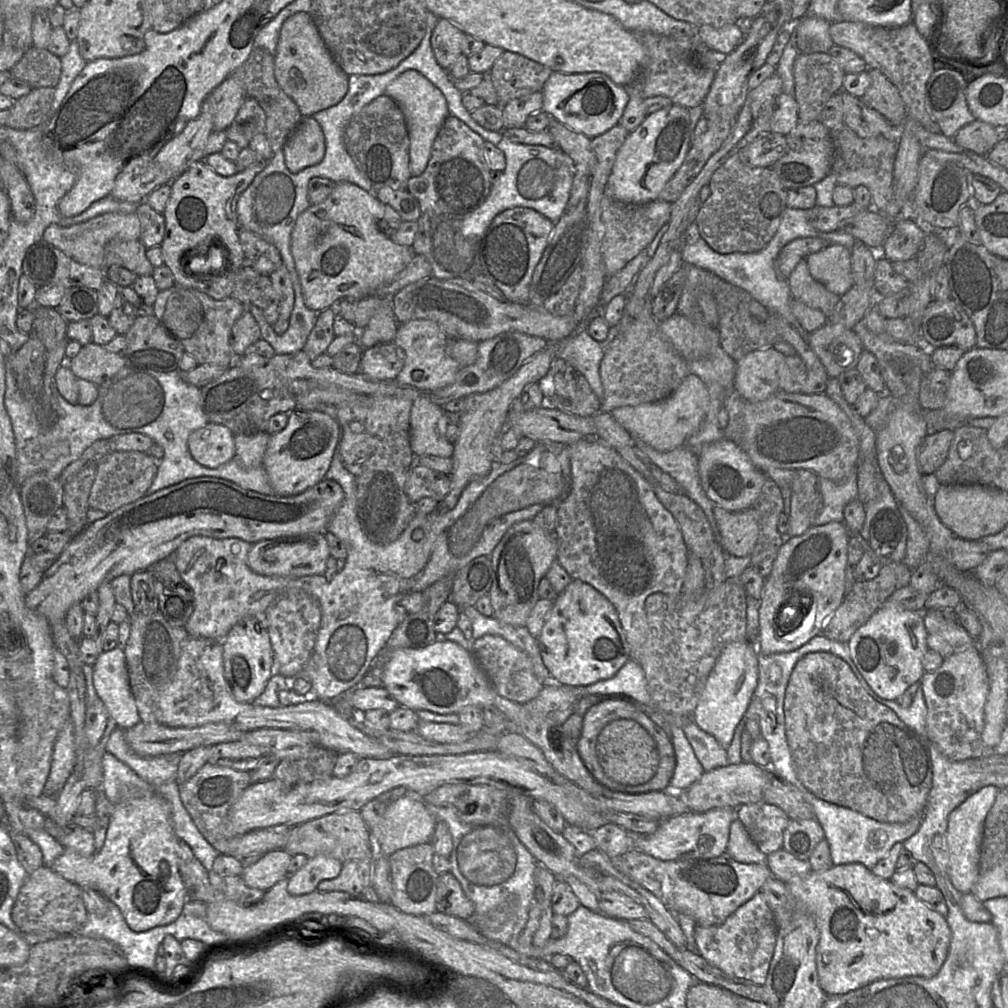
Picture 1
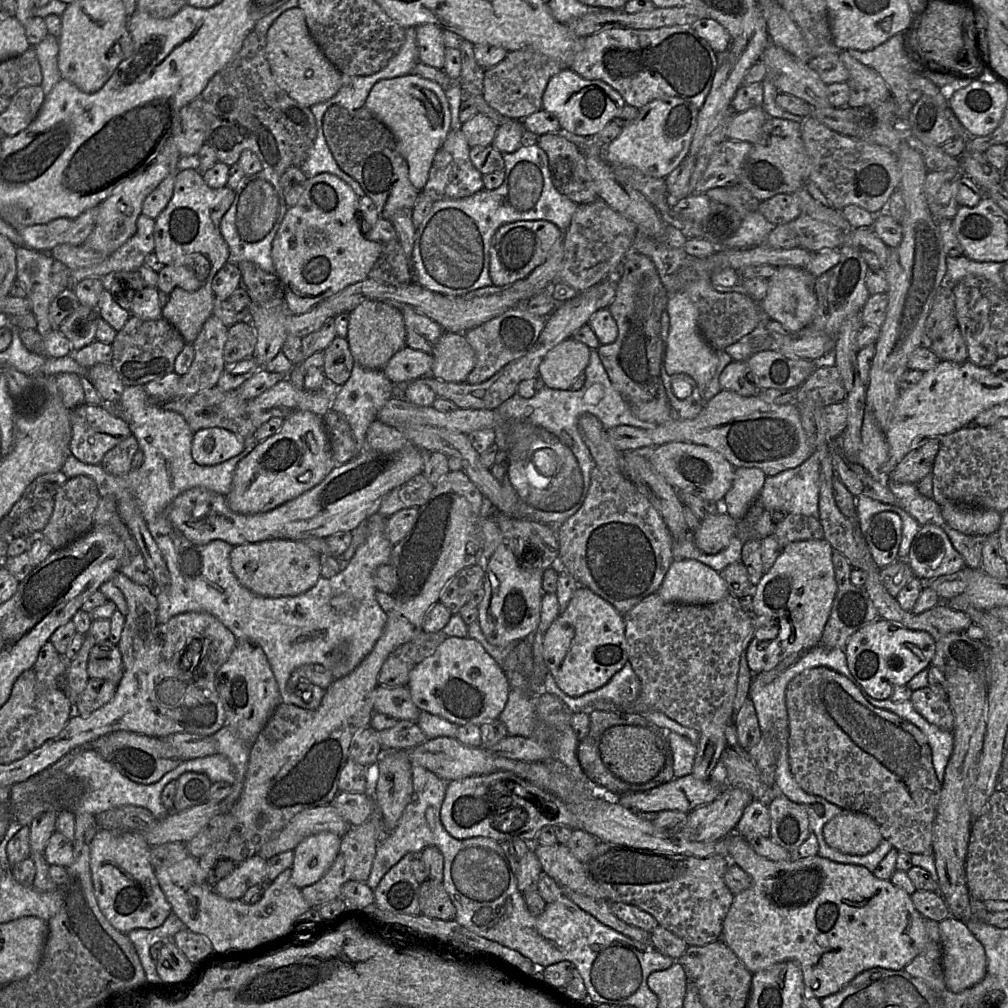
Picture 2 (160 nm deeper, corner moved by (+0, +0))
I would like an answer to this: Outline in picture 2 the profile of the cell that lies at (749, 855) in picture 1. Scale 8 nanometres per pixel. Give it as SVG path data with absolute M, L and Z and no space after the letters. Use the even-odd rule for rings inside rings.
M738 832L728 835L727 857L731 860L731 864L736 864L751 876L752 883L747 889L734 895L733 902L723 921L722 935L719 940L722 940L753 974L776 963L793 961L802 971L807 996L822 999L840 991L858 974L868 969L903 970L924 949L929 940L926 918L914 907L911 895L895 886L890 879L877 878L864 866L838 863L818 855L797 860L772 861L757 854L749 842Z

